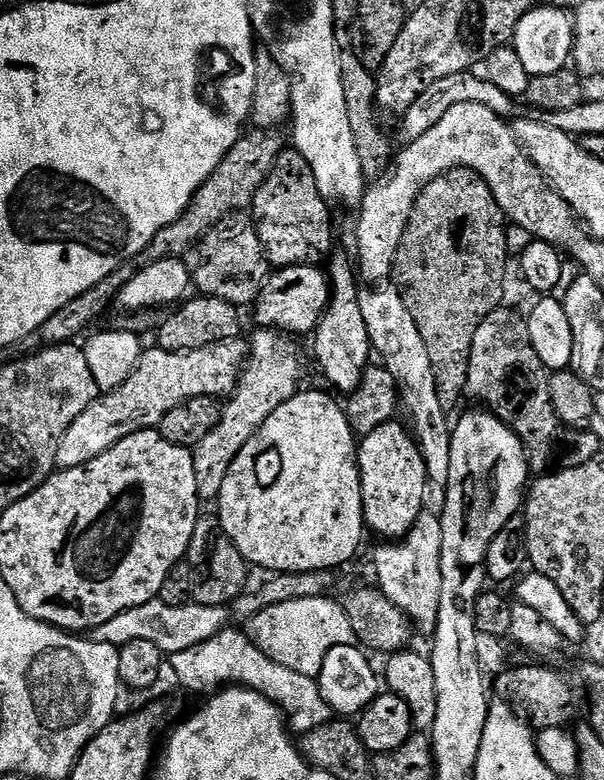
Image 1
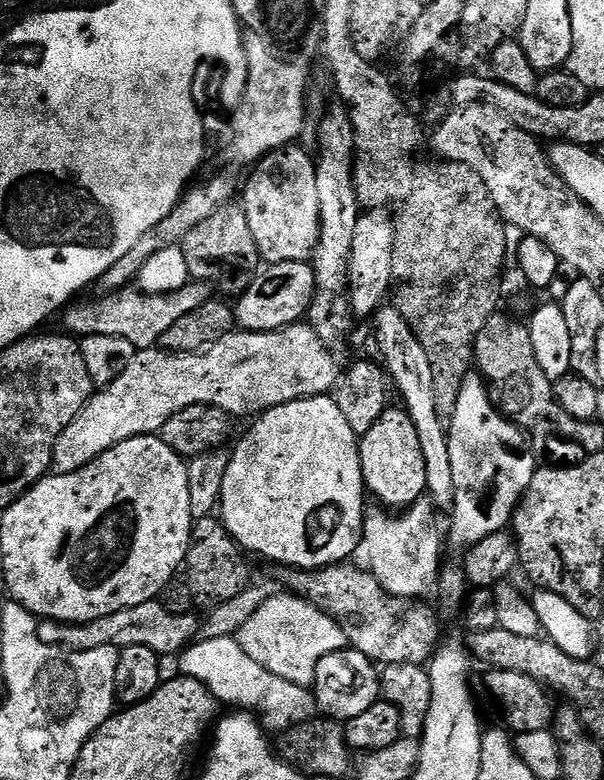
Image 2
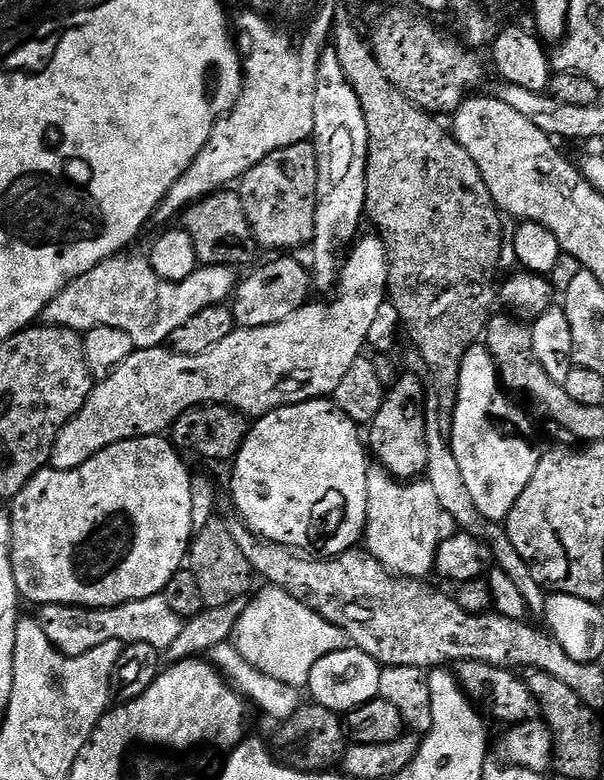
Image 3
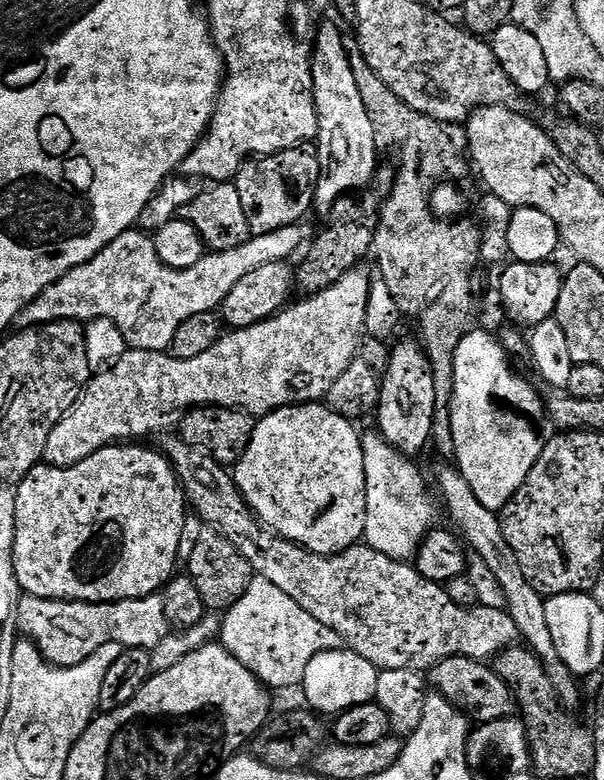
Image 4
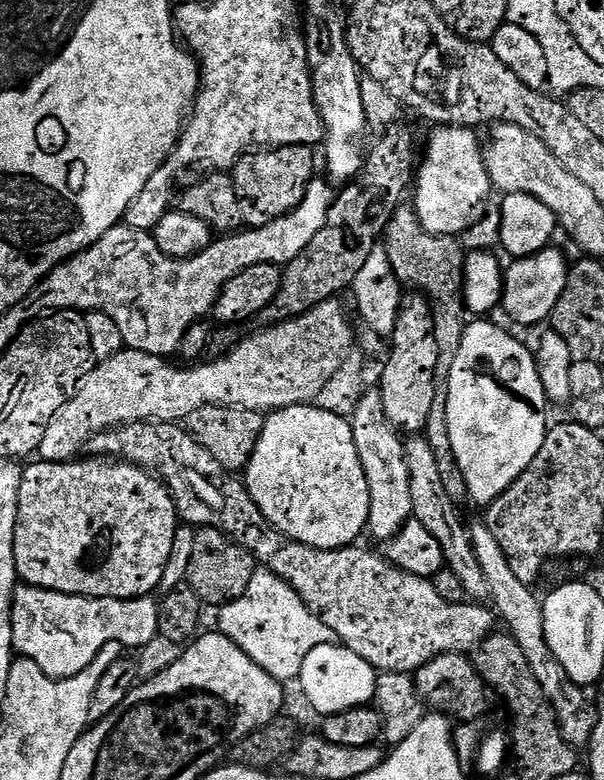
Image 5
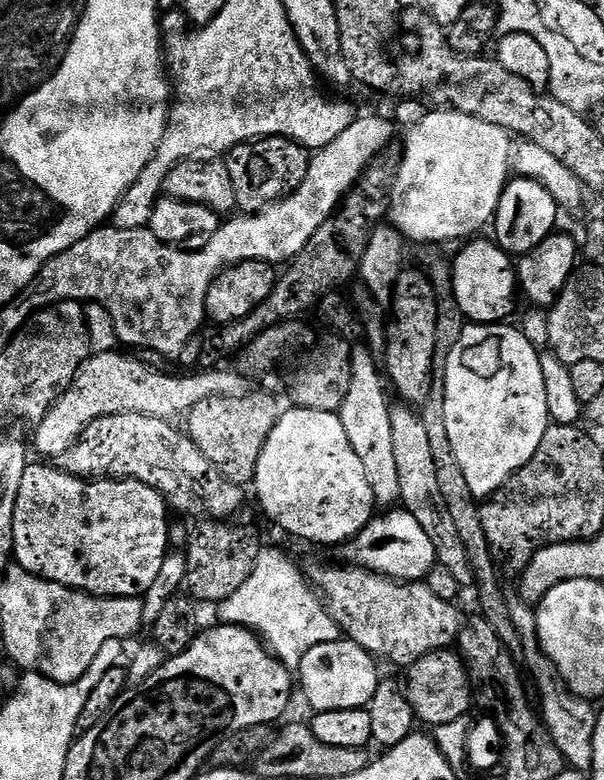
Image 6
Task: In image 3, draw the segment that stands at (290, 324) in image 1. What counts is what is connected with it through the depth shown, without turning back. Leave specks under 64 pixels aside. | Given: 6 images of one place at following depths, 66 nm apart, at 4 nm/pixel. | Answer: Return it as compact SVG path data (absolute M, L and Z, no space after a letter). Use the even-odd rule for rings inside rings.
M272 260L261 268L256 268L248 277L237 283L234 295L230 300L232 319L239 327L257 328L270 326L274 322L282 322L282 318L290 318L296 308L309 303L310 272L296 260Z

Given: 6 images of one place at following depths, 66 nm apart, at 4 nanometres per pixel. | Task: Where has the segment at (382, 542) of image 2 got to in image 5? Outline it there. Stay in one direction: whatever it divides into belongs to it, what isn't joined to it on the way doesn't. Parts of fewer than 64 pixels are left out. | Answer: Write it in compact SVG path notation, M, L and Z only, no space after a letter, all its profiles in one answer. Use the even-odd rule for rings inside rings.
M376 390L365 391L364 397L358 402L358 410L354 410L350 417L350 423L354 434L354 446L358 450L366 482L370 486L367 531L370 536L372 532L374 539L388 542L399 536L404 531L405 524L413 519L410 470L404 457L405 441L401 433L388 421L384 402Z

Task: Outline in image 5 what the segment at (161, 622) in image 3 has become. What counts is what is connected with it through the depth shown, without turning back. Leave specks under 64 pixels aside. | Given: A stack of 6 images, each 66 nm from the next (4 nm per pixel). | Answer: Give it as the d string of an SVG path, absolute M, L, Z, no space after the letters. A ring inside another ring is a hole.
M17 587L12 596L12 647L23 659L34 662L51 680L68 680L77 676L106 646L106 642L118 642L126 650L145 648L159 636L160 604L155 595L139 596L133 600L112 600L97 596L67 596L54 590Z

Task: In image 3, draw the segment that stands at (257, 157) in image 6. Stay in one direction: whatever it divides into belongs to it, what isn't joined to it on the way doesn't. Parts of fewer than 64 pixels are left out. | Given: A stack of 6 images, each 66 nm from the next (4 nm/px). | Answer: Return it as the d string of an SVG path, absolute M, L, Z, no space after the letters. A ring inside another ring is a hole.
M305 142L286 146L258 162L238 181L238 195L242 210L252 228L252 238L264 248L300 248L311 245L316 213L316 183L318 182L318 158L315 143Z

